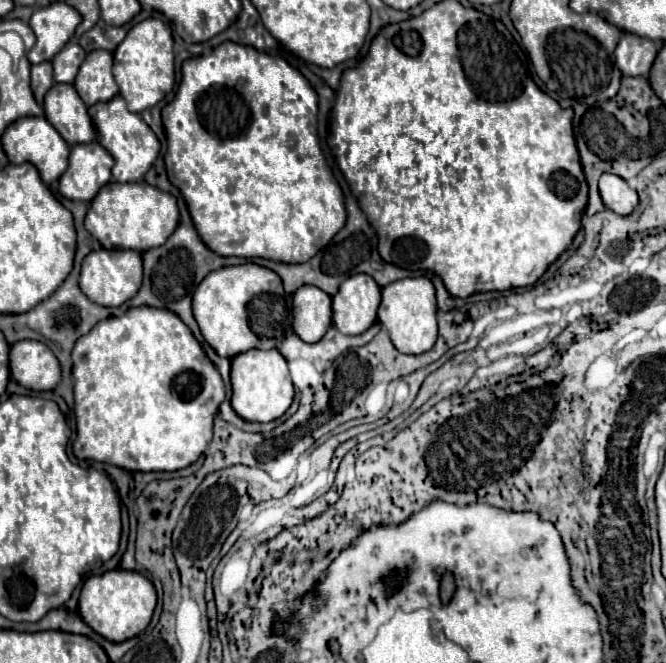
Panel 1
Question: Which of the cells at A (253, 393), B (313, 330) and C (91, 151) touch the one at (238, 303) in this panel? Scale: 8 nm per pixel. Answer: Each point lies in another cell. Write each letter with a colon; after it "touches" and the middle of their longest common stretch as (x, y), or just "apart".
A: touches (254, 348)
B: touches (291, 314)
C: apart

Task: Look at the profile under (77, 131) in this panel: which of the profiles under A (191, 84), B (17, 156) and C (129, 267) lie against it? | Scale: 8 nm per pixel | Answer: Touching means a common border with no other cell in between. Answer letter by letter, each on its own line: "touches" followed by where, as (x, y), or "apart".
A: apart
B: touches (56, 130)
C: apart

